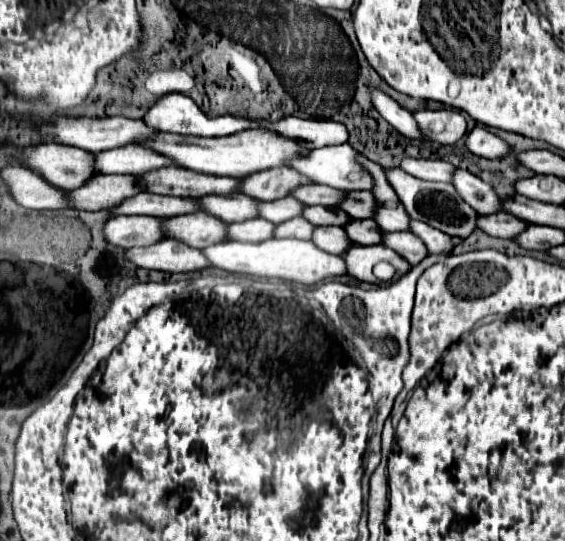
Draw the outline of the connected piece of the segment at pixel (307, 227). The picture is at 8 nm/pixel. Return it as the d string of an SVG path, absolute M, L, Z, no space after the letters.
M295 217L287 223L277 225L275 237L295 237L295 239L311 239L315 225L309 223L305 217Z

